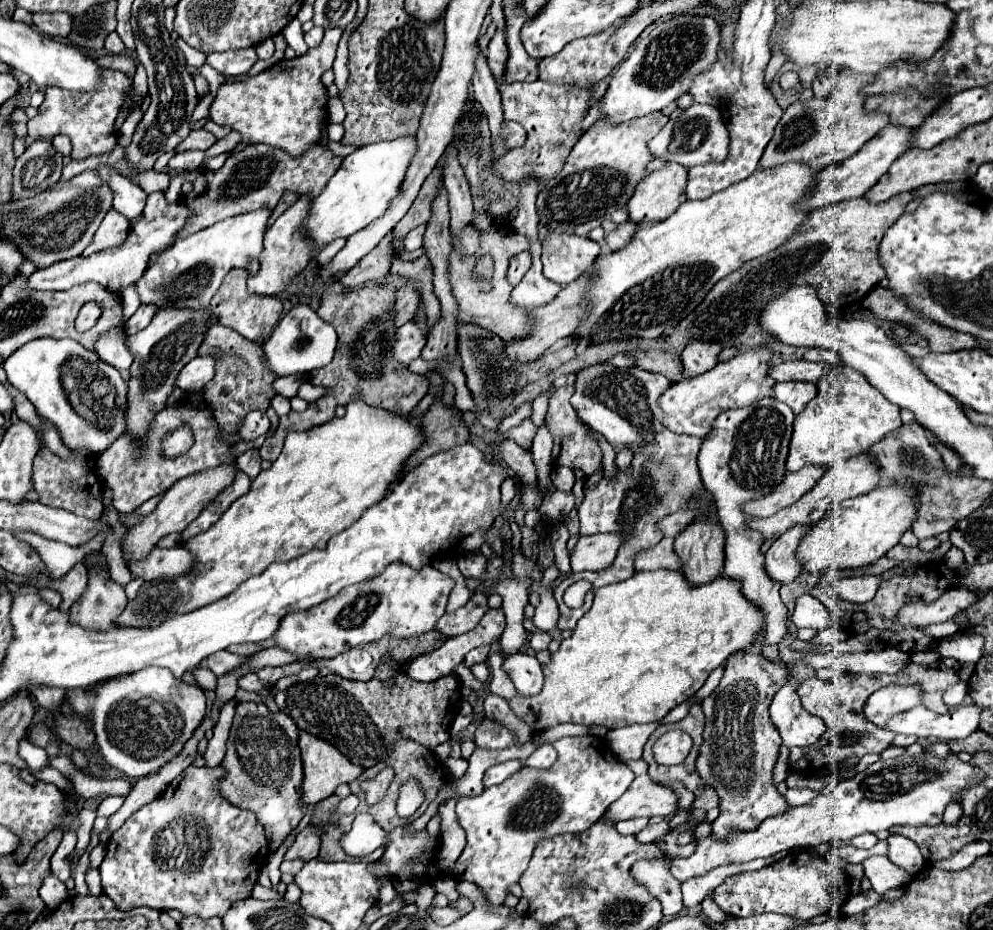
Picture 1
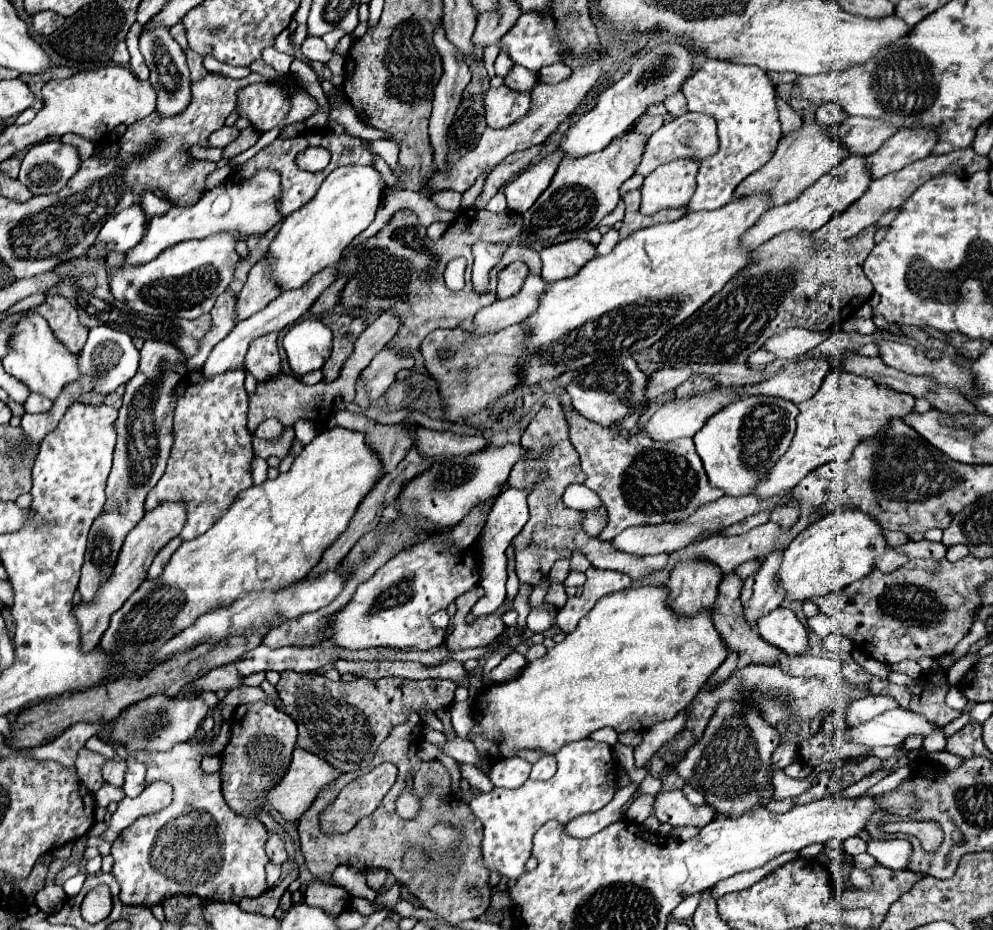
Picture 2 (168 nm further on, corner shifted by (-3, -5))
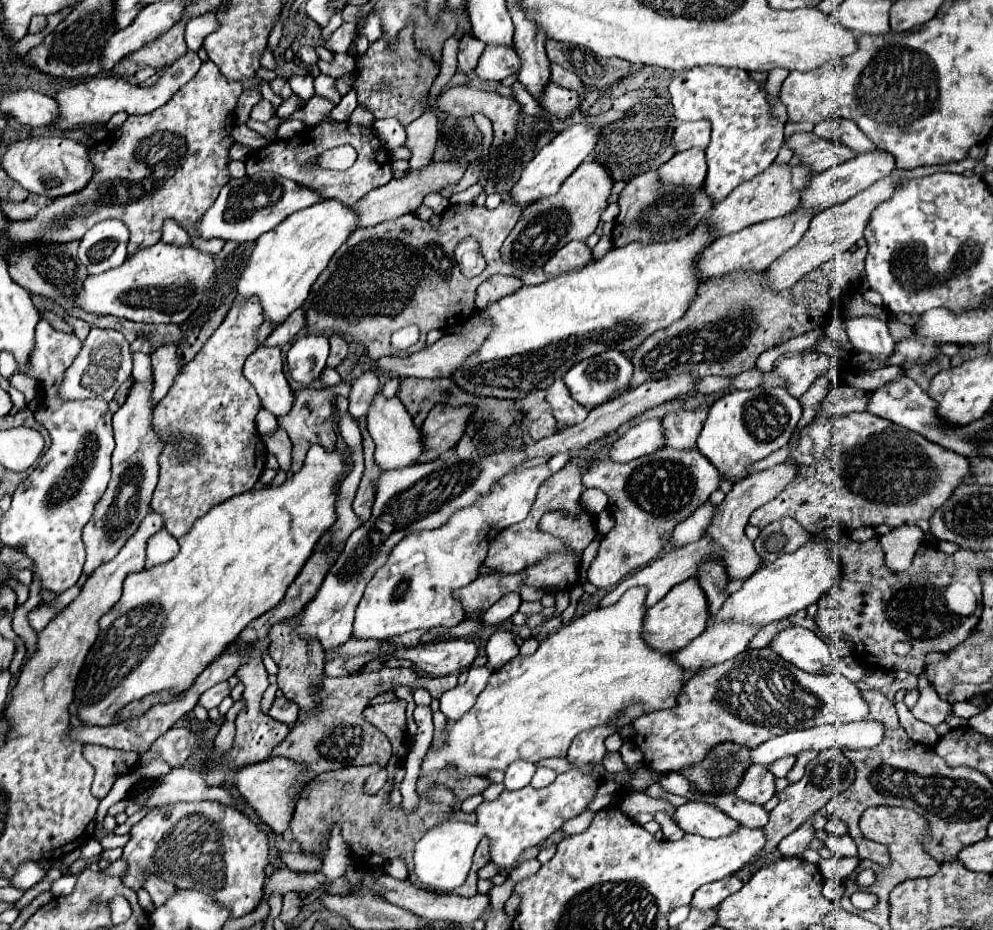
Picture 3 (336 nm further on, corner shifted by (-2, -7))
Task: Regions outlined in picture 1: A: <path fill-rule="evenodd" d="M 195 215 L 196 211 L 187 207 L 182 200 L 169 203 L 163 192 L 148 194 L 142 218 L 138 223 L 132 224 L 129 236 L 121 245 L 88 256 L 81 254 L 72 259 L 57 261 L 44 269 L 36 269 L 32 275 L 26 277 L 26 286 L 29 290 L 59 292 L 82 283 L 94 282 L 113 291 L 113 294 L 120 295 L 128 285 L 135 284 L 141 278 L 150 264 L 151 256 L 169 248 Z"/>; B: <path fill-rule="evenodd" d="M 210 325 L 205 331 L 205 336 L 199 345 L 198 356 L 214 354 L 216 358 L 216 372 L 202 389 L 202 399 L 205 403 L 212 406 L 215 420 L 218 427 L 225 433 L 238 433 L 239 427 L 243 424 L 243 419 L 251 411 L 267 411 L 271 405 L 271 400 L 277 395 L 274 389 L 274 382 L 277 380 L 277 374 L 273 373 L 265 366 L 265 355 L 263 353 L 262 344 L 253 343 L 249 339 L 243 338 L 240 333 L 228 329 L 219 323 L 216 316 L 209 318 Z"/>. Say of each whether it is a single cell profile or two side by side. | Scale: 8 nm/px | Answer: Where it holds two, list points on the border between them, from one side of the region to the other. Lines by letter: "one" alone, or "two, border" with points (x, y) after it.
A: one
B: one

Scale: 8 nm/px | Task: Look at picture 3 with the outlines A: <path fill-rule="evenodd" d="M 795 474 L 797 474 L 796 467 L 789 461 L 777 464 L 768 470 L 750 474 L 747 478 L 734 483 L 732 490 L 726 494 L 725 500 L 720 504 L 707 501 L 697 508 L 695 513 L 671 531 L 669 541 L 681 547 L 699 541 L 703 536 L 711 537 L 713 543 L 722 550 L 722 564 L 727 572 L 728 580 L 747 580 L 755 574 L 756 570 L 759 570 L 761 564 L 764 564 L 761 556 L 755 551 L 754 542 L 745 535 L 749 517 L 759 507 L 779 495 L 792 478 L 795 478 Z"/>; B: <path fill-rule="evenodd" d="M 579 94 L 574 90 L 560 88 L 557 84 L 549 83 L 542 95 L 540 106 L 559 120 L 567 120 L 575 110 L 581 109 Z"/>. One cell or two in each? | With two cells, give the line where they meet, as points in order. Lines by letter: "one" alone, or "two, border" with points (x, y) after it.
A: two, border (716, 504), (705, 531), (706, 535)
B: one

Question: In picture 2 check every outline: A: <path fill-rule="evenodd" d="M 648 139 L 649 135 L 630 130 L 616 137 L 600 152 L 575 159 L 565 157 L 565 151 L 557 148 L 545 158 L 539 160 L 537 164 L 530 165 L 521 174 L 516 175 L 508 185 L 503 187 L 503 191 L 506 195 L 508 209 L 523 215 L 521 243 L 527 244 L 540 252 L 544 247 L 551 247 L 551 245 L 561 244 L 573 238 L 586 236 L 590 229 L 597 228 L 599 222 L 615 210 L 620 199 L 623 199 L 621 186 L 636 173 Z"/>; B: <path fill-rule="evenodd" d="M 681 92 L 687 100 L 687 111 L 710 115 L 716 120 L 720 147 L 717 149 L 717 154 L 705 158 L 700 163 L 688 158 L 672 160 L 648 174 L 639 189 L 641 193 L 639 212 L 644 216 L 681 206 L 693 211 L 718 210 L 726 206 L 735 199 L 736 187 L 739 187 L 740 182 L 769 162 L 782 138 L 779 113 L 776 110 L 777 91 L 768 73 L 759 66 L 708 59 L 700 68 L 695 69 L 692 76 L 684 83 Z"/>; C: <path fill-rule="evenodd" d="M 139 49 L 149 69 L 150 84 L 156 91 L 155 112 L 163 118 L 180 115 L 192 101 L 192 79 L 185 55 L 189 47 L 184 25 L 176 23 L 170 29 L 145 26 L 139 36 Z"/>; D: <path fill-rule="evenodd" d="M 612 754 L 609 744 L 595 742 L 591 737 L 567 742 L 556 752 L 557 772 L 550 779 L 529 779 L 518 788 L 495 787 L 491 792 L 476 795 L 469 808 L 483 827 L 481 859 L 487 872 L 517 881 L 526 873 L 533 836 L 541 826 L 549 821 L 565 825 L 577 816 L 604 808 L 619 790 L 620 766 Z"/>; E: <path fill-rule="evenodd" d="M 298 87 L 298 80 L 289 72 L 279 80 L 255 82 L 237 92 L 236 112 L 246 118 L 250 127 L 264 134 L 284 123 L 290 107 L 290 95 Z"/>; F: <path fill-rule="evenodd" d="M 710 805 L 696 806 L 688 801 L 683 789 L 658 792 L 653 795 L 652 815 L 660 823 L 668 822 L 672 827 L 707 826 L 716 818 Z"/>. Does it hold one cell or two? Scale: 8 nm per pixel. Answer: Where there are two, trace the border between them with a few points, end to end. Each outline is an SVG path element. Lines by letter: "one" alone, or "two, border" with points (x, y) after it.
A: two, border (564, 156), (560, 160), (555, 169), (555, 174), (547, 186), (523, 214)
B: two, border (699, 163), (695, 176), (695, 188), (686, 204), (687, 206)
C: two, border (169, 29), (171, 37), (184, 51)
D: one
E: one
F: one

